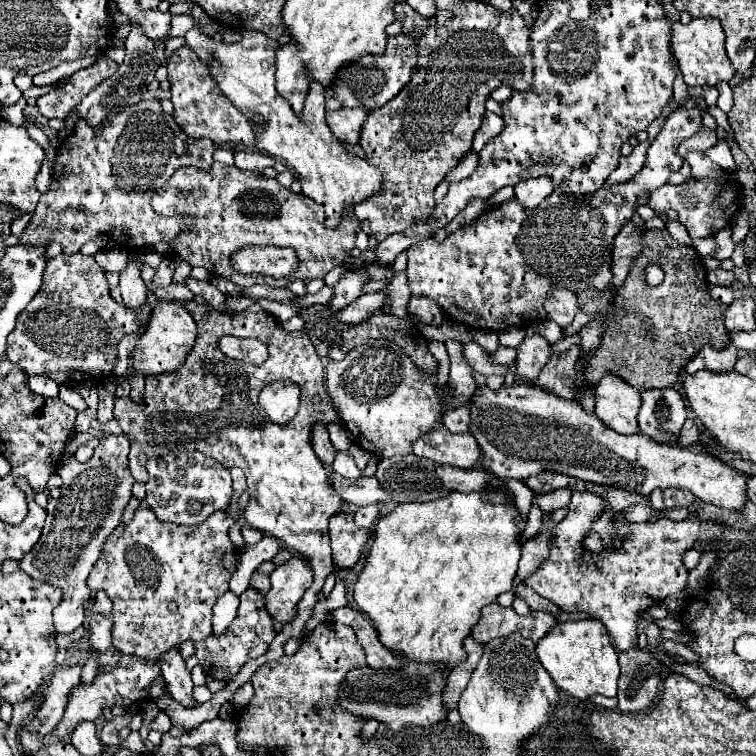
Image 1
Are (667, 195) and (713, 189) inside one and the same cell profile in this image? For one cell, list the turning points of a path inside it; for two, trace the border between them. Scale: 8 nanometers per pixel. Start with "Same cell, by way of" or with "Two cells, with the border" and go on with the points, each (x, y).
Same cell, by way of (672, 198)

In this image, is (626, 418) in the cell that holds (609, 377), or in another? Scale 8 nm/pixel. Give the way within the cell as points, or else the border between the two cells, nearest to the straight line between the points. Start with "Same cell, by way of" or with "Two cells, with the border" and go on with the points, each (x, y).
Same cell, by way of (622, 395)

